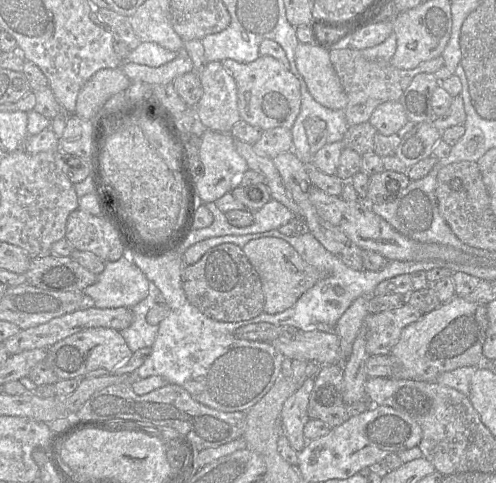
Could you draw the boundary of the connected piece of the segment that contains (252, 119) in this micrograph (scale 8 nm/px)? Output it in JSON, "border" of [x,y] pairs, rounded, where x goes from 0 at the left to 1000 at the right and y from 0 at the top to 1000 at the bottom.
{"border":[[[524,114],[504,130],[484,130],[468,122],[446,130],[476,170],[486,248],[526,271],[556,263],[589,267],[605,232],[607,197],[603,168],[585,145],[540,114]]]}

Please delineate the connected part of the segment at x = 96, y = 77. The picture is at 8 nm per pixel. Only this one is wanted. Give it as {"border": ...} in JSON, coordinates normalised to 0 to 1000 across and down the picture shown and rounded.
{"border":[[[244,141],[196,147],[161,184],[151,238],[169,248],[190,248],[210,215],[230,197],[256,186],[262,172]]]}

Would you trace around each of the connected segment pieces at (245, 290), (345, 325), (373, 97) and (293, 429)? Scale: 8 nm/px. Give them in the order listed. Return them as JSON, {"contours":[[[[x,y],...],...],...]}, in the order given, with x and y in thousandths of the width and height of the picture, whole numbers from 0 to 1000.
{"contours":[[[[470,503],[438,507],[391,547],[373,549],[367,561],[367,594],[389,634],[438,665],[496,665],[532,646],[534,613],[522,569],[490,516]]],[[[730,613],[714,621],[673,679],[685,704],[688,752],[710,731],[714,706],[744,652],[740,631],[746,619],[748,613]]],[[[706,97],[667,104],[665,126],[702,205],[696,224],[696,242],[702,263],[744,251],[748,236],[766,215],[782,209],[804,209],[841,153],[875,153],[895,135],[895,122],[887,114],[851,128],[837,141],[804,143],[790,137],[784,126],[742,124],[730,116],[724,104]]],[[[635,778],[619,781],[607,801],[573,832],[569,843],[569,894],[579,903],[585,921],[597,936],[607,936],[621,915],[613,903],[613,884],[625,870],[621,836],[633,797]]]]}

